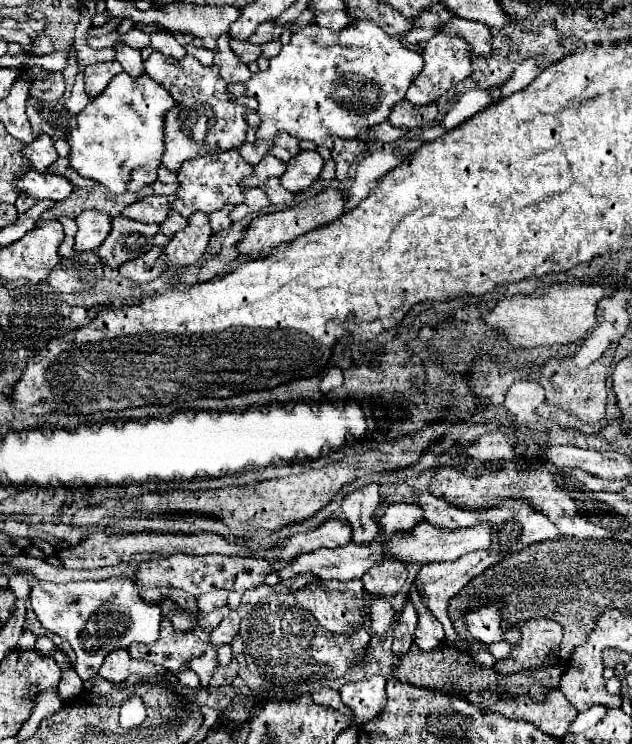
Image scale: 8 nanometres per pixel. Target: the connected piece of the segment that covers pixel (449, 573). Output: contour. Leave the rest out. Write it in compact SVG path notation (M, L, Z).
M476 550L476 552L468 552L468 554L462 554L458 560L452 560L452 562L432 562L432 564L426 564L418 570L416 574L416 590L420 594L420 600L422 604L426 606L426 610L432 612L432 616L444 626L444 632L446 632L446 640L456 644L458 638L456 638L456 632L450 624L450 618L448 618L448 612L446 612L446 606L448 606L448 600L452 596L456 596L474 576L482 574L486 568L490 568L492 564L496 564L504 554L498 552L494 554L492 550Z

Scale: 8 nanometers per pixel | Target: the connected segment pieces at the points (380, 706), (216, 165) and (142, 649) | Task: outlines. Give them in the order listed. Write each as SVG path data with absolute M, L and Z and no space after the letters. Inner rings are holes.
M368 676L358 682L346 682L342 686L344 700L348 708L356 716L356 724L362 726L370 722L384 710L386 700L386 678L384 676Z
M238 150L214 152L214 154L192 158L192 160L184 162L178 172L180 188L176 192L176 202L172 202L170 208L176 210L178 214L182 214L184 218L188 218L190 214L194 214L198 210L212 214L226 204L232 204L232 206L242 204L244 202L242 180L252 176L252 170L254 170L254 166L244 162L244 158L240 158Z
M222 606L210 613L198 612L200 614L200 622L198 626L192 630L192 632L176 632L170 624L170 620L164 620L162 622L162 628L160 628L160 638L154 646L144 646L144 644L132 644L128 648L130 656L136 658L136 660L148 660L152 664L160 664L160 666L166 666L170 670L182 670L186 668L186 664L192 660L192 658L198 658L200 654L204 654L206 646L208 646L208 636L210 632L222 622L229 614L231 610L227 606Z

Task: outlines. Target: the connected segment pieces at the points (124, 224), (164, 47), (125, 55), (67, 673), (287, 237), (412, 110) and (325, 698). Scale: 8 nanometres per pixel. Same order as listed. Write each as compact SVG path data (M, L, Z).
M118 216L112 220L112 232L98 248L98 254L110 268L116 270L120 264L146 254L152 248L156 232L158 224L144 224Z
M156 32L156 34L152 34L150 42L152 42L150 46L154 50L160 50L162 54L172 56L172 58L184 58L184 54L186 54L186 48L180 46L176 42L176 38L172 34L168 34L168 32Z
M120 44L120 46L116 46L116 60L122 64L124 72L128 72L132 78L144 74L144 62L142 62L142 56L138 50Z
M68 668L62 672L62 680L60 680L60 686L58 686L58 694L62 692L62 700L72 700L76 698L76 694L82 692L82 680L80 676L74 672L74 668Z
M328 188L322 194L318 194L314 198L308 198L308 200L304 200L298 206L292 206L292 208L286 208L286 210L280 210L280 212L274 212L274 214L256 216L248 224L244 238L236 244L236 250L238 250L238 254L248 254L250 256L250 254L264 252L268 248L276 248L278 244L284 244L284 242L292 242L298 236L308 234L310 230L316 230L318 226L324 226L324 224L330 224L330 222L338 220L342 216L344 202L346 200L340 196L340 192Z
M408 100L400 102L394 106L392 114L390 114L390 124L398 126L398 128L418 128L424 126L428 122L432 122L438 114L436 104L426 104L426 106L412 106Z
M322 688L318 694L312 694L312 700L316 700L316 704L320 706L328 706L328 708L334 708L334 710L340 710L344 716L352 718L352 712L342 704L340 700L340 694L336 690L330 690L330 688Z

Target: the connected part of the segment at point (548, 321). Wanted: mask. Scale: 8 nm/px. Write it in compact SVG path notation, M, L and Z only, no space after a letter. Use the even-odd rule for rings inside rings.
M578 280L552 284L532 296L502 298L496 308L484 316L484 322L488 322L488 326L502 328L510 336L510 346L514 348L552 346L558 342L570 344L584 338L586 332L596 326L596 308L606 294L612 294L612 290L596 284L582 284Z

